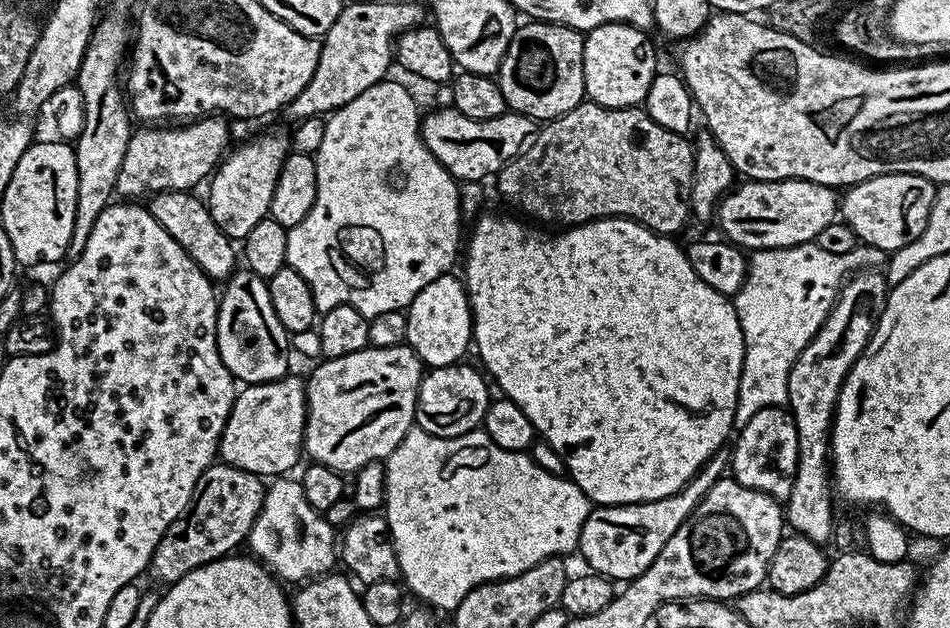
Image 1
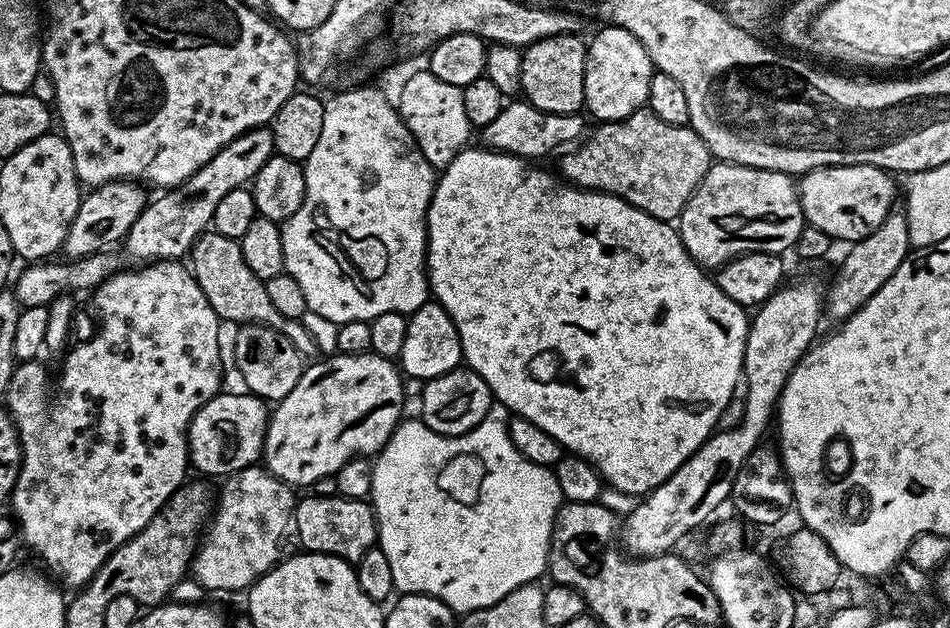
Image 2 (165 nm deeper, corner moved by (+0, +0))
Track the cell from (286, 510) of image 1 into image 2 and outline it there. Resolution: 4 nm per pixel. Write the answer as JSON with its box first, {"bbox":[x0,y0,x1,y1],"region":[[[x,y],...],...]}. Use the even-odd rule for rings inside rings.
{"bbox":[190,466,298,593],"region":[[[263,466],[233,472],[223,484],[224,489],[218,492],[210,523],[199,541],[190,572],[196,583],[209,593],[243,593],[275,564],[288,559],[297,547],[298,496],[292,493],[295,492],[293,485],[271,475]]]}

